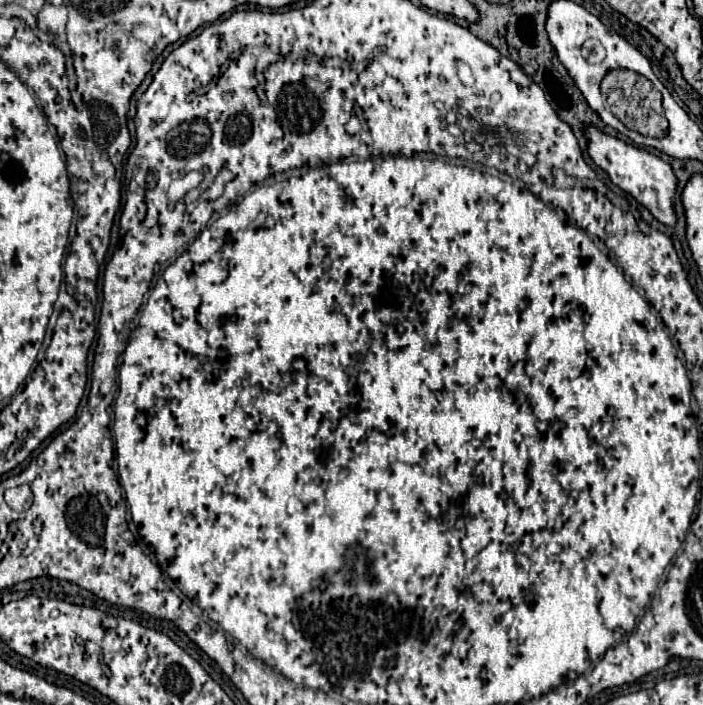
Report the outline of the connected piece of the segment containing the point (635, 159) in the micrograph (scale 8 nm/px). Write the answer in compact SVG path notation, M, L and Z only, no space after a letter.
M585 127L585 131L589 137L589 155L609 175L611 183L621 187L631 197L635 197L645 209L651 211L651 215L659 223L673 227L677 223L677 213L675 213L677 177L673 173L673 167L655 153L649 153L625 141L613 141L611 135L605 135L593 127Z

